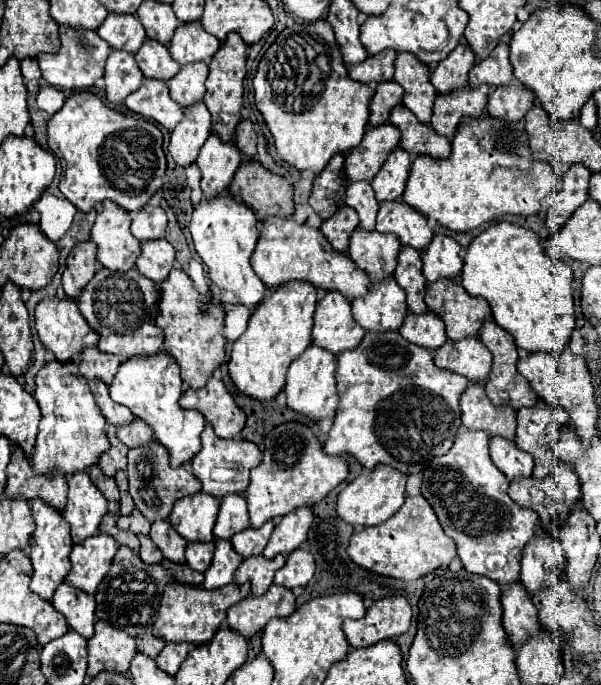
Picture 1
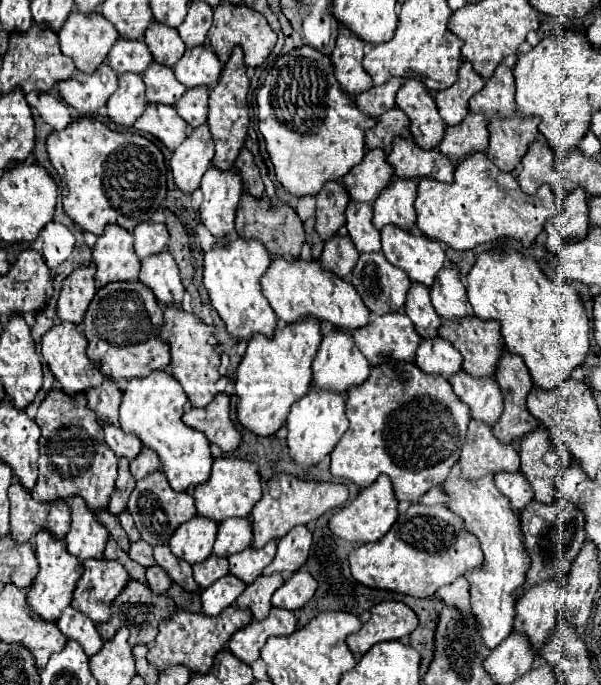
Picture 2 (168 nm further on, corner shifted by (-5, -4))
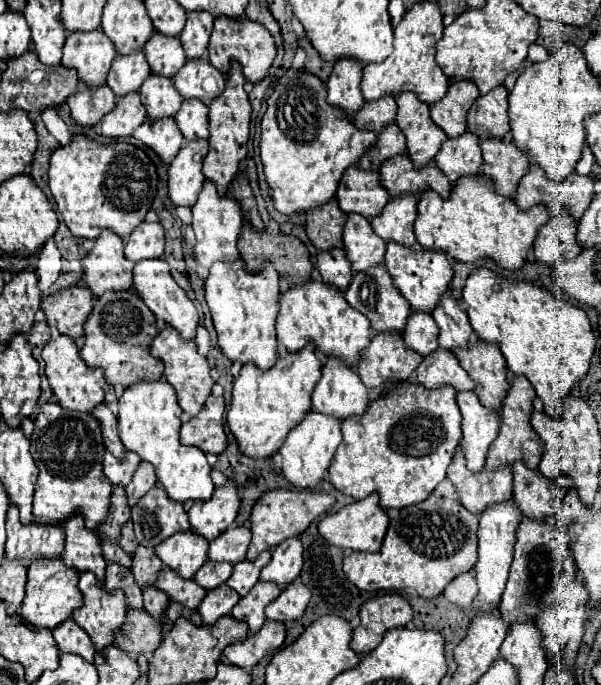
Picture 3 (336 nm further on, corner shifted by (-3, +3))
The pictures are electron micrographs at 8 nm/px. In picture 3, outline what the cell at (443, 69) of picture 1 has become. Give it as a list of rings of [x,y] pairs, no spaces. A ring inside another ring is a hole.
[[[454,79],[448,87],[448,93],[432,103],[430,117],[432,121],[446,131],[448,137],[456,137],[466,131],[466,115],[480,91],[472,79]]]

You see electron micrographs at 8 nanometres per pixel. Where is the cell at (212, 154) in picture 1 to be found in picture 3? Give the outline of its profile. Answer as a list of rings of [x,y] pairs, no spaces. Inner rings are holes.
[[[204,181],[196,205],[192,207],[192,227],[196,233],[194,257],[202,267],[210,267],[214,261],[236,261],[238,259],[238,233],[242,227],[242,211],[238,199],[232,199],[230,193],[220,195],[212,181]]]

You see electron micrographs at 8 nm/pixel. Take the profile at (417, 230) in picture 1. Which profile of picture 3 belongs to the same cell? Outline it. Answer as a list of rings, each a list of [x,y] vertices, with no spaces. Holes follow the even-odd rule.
[[[388,241],[384,263],[394,279],[394,285],[408,299],[412,311],[432,311],[440,299],[440,295],[448,289],[450,279],[454,275],[448,255],[440,249],[424,249],[424,247],[404,247],[396,241]]]

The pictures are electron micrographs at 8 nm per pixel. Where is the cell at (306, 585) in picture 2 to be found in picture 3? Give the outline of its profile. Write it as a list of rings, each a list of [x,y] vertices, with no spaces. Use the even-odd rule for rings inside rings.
[[[292,581],[282,589],[282,593],[266,607],[266,617],[274,621],[298,619],[306,611],[310,601],[310,589],[300,581]]]

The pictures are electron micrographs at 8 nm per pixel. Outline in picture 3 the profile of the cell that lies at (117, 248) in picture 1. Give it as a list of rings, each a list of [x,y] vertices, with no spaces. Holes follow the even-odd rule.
[[[104,229],[94,241],[92,251],[84,257],[86,285],[94,295],[122,291],[132,285],[134,263],[124,255],[124,241],[112,229]]]

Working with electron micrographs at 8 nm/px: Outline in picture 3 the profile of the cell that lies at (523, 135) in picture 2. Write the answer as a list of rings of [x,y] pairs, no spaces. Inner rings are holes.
[[[500,137],[482,139],[480,147],[484,157],[484,173],[496,181],[496,189],[500,189],[502,195],[512,197],[518,181],[530,165],[526,151],[516,147],[514,141],[504,141]]]

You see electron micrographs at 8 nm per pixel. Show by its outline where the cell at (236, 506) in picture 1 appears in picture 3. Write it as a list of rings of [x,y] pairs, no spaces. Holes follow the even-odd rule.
[[[232,525],[222,535],[210,541],[208,559],[238,563],[246,557],[248,543],[250,543],[250,529],[244,525]]]

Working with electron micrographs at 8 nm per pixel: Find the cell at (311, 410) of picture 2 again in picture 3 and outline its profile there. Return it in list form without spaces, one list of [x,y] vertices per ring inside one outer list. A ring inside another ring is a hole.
[[[310,409],[302,421],[292,427],[290,435],[286,437],[284,445],[280,447],[282,453],[282,471],[286,475],[286,479],[290,483],[294,483],[296,487],[304,489],[304,487],[314,487],[318,481],[322,481],[324,471],[330,467],[330,461],[334,457],[336,447],[342,441],[342,431],[340,431],[342,421],[334,415],[324,415],[320,411]]]

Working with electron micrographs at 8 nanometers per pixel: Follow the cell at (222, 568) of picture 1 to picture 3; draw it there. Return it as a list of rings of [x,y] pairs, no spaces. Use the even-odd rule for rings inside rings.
[[[226,583],[216,589],[210,589],[198,607],[198,611],[202,615],[202,623],[212,625],[222,615],[228,615],[232,611],[232,607],[238,603],[238,599],[240,599],[240,595],[236,595],[236,591],[232,591]]]

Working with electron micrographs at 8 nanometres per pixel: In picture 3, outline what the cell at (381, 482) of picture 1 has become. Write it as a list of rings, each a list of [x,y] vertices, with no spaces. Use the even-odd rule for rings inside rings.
[[[372,493],[366,499],[350,503],[332,515],[326,515],[318,523],[318,531],[324,539],[328,539],[328,543],[342,547],[342,549],[354,549],[354,551],[378,551],[386,535],[386,529],[388,529],[388,515],[380,507],[378,493]]]

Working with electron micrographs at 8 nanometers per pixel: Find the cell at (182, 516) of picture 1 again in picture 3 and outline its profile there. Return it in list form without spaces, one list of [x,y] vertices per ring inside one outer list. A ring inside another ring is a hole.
[[[192,529],[178,531],[156,547],[156,555],[164,565],[176,569],[184,579],[194,577],[194,573],[204,565],[208,551],[208,539],[196,535]]]

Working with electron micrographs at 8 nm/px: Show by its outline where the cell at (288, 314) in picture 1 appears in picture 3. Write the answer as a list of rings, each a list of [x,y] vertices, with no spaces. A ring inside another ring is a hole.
[[[308,343],[300,351],[284,351],[270,369],[260,369],[246,363],[232,385],[232,403],[226,413],[226,423],[238,439],[240,451],[248,457],[272,457],[280,449],[288,431],[310,409],[312,389],[320,379],[322,361],[316,345]]]

